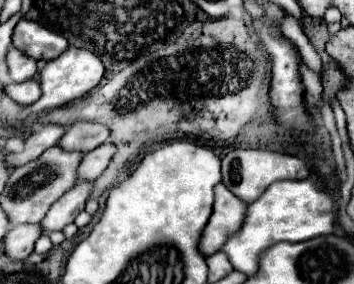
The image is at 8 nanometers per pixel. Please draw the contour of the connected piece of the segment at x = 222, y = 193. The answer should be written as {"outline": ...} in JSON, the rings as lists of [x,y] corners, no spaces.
{"outline":[[[218,184],[214,212],[200,238],[200,252],[210,256],[216,250],[220,250],[226,238],[230,238],[230,234],[240,230],[246,218],[246,208],[248,208],[246,202],[236,198],[224,184]]]}

